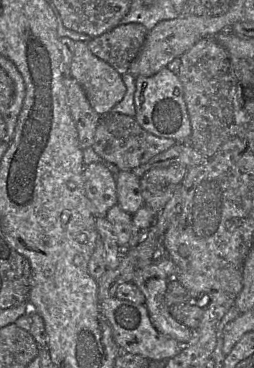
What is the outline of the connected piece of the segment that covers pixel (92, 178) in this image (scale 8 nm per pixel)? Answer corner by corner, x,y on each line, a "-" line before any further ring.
90,163
84,169
84,189
91,202
92,211
96,217
106,216
108,210
118,204
116,174
101,163

